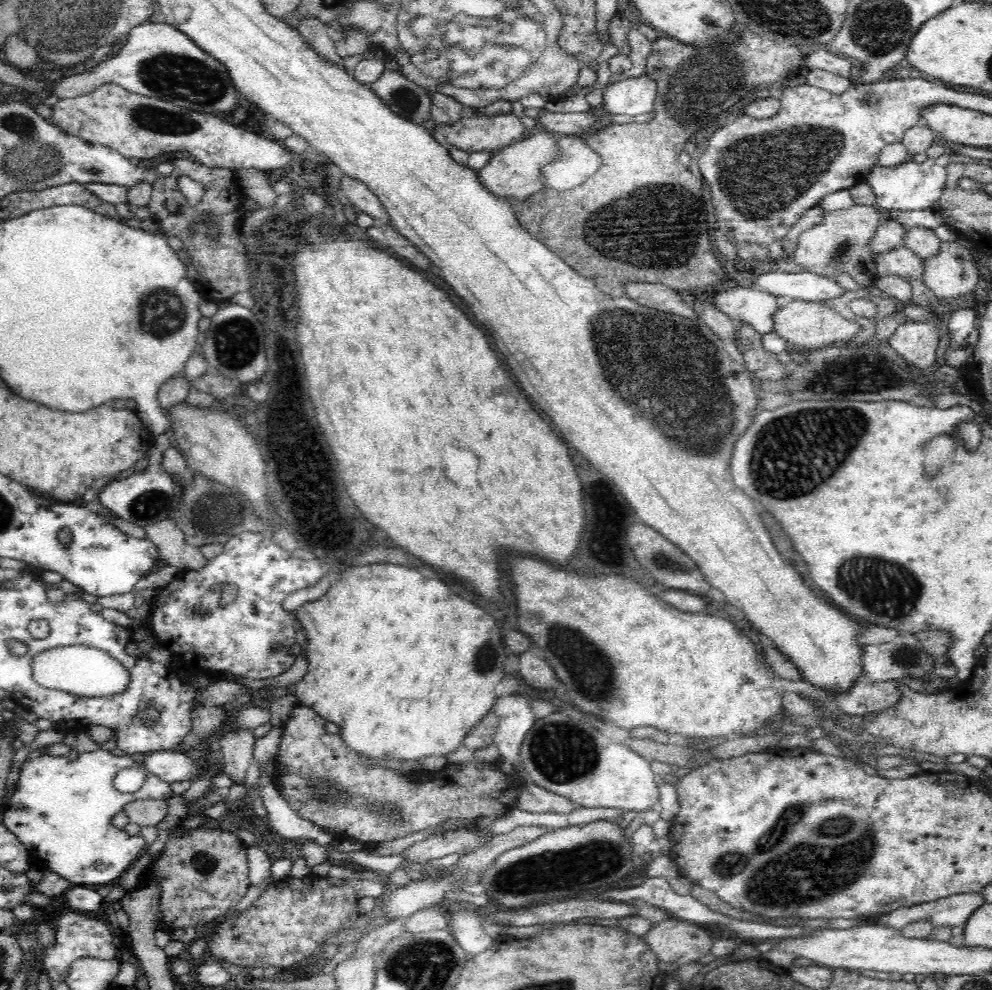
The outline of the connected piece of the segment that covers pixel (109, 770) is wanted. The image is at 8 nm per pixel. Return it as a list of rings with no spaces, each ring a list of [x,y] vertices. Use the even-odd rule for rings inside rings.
[[[97,749],[78,753],[70,751],[66,755],[41,755],[26,761],[19,772],[19,780],[11,796],[4,801],[3,815],[6,827],[27,846],[33,863],[47,866],[74,885],[103,884],[117,882],[124,870],[141,856],[146,848],[142,835],[130,836],[123,829],[110,823],[110,818],[122,810],[122,806],[137,800],[167,800],[171,797],[170,783],[162,782],[156,775],[150,775],[146,787],[136,792],[125,793],[114,786],[116,772],[128,766],[138,766],[128,754],[107,752]]]

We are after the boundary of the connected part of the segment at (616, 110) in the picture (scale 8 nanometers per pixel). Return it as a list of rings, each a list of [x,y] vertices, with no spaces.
[[[646,75],[610,84],[604,91],[602,108],[607,114],[640,116],[652,113],[657,85]]]

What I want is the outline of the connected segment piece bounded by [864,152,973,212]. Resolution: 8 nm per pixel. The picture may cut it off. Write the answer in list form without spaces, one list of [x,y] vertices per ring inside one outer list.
[[[945,152],[937,158],[928,158],[922,163],[916,163],[910,159],[895,167],[884,168],[876,165],[864,182],[871,187],[877,196],[879,208],[886,208],[888,211],[900,210],[901,212],[926,209],[937,212],[939,211],[938,203],[941,201],[942,194],[946,188],[946,166],[950,162],[969,161],[973,160],[968,156]]]

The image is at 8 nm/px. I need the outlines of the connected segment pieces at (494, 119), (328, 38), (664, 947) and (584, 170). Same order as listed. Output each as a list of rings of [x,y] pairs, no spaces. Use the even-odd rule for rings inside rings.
[[[469,111],[454,126],[437,126],[433,137],[443,146],[455,146],[468,152],[490,151],[494,154],[503,148],[516,144],[527,136],[520,118],[513,113],[497,114],[496,116],[484,117],[484,115],[474,115]]]
[[[314,17],[304,19],[297,28],[310,48],[314,49],[329,64],[342,66],[342,58],[337,53],[335,36],[330,28]]]
[[[671,917],[655,924],[643,939],[658,962],[676,967],[710,959],[710,949],[717,938],[696,924]]]
[[[578,135],[559,136],[557,144],[558,156],[548,160],[540,170],[542,188],[571,191],[599,169],[601,158]]]

